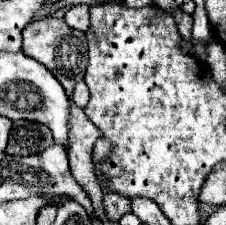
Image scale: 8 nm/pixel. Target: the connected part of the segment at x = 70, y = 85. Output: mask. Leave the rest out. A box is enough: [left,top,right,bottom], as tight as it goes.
[22,18,88,96]

